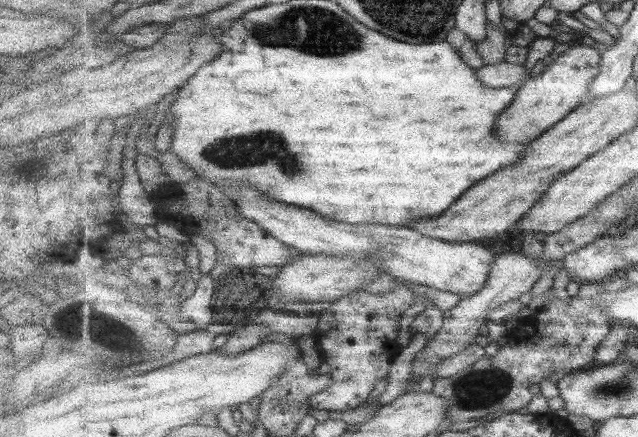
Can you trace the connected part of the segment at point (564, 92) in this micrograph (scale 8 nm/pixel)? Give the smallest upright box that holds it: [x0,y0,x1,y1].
[498,40,602,144]

